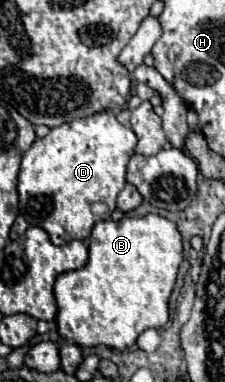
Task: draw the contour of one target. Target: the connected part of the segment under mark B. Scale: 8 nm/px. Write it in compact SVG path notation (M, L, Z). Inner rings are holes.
M148 213L144 217L124 217L122 221L98 221L88 239L88 263L82 269L62 273L54 283L54 297L58 303L58 333L76 345L96 347L108 345L112 349L128 349L146 329L162 329L170 319L168 299L174 289L178 267L184 261L182 237L174 221Z

